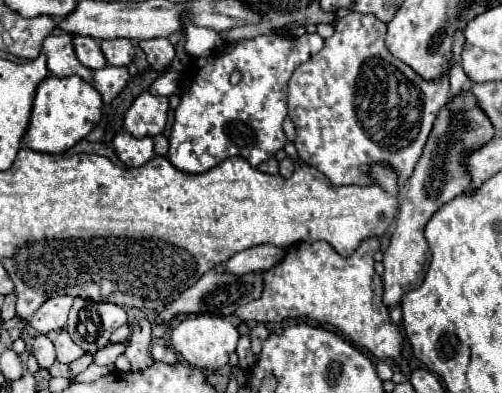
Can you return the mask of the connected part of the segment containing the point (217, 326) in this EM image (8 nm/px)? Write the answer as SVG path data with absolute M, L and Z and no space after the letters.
M189 315L183 319L173 331L171 331L171 345L173 349L191 365L197 369L221 369L229 363L229 355L235 353L239 341L237 329L223 317L213 315Z

